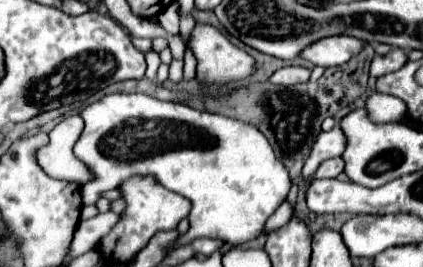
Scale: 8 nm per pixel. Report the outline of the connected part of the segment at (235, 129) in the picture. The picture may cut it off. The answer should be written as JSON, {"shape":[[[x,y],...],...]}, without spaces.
{"shape":[[[114,93],[88,105],[82,113],[86,123],[82,137],[74,145],[74,153],[92,171],[94,181],[82,187],[82,205],[94,205],[104,191],[118,187],[130,175],[154,175],[166,189],[192,201],[190,229],[178,237],[174,247],[180,247],[194,237],[220,237],[232,245],[248,243],[264,233],[268,217],[286,199],[290,177],[286,167],[274,157],[268,139],[242,121],[192,109],[184,103],[158,101],[144,93]]]}

